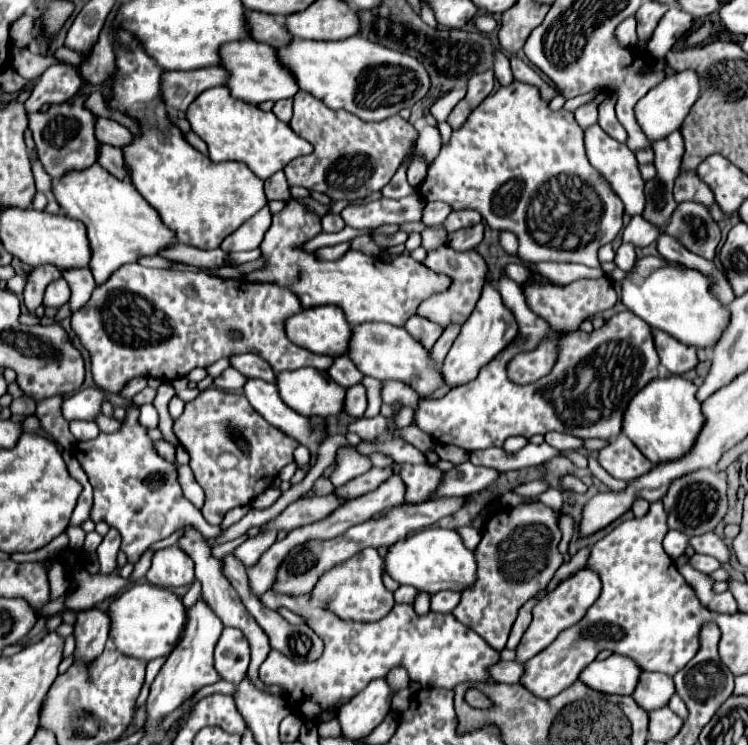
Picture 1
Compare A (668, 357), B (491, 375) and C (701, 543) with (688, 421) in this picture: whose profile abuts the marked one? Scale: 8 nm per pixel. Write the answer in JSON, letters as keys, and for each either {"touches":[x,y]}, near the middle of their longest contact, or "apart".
{"A":{"touches":[676,374]},"B":{"touches":[633,397]},"C":"apart"}

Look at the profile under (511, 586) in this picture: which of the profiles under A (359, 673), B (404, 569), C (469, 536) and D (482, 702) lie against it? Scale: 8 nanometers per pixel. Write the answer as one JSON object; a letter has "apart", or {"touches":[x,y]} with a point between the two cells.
{"A":{"touches":[475,632]},"B":{"touches":[476,572]},"C":{"touches":[480,540]},"D":"apart"}

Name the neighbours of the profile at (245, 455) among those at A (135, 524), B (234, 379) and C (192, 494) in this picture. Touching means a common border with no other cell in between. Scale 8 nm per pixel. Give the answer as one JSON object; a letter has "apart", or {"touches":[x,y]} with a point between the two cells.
{"A":{"touches":[207,521]},"B":{"touches":[226,390]},"C":{"touches":[196,481]}}

